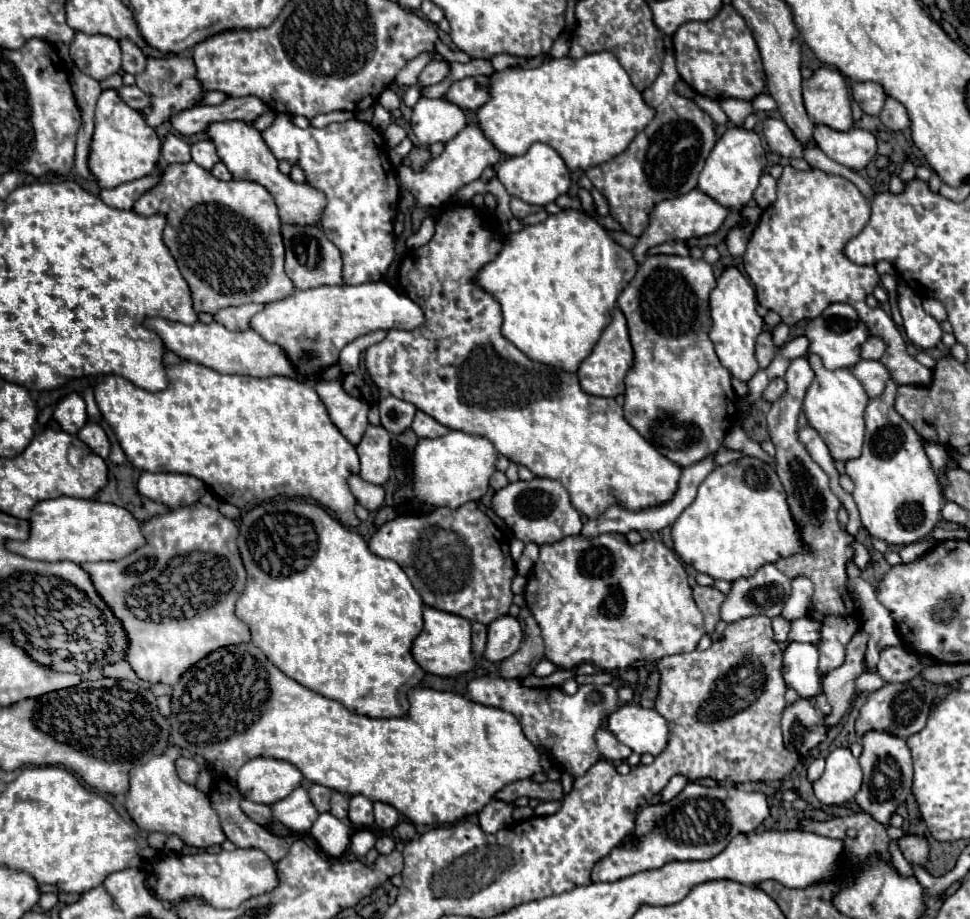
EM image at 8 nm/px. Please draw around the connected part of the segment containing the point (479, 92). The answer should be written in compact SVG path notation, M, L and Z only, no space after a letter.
M475 76L475 78L463 78L445 94L445 100L457 104L459 108L477 110L489 100L489 78L487 76Z

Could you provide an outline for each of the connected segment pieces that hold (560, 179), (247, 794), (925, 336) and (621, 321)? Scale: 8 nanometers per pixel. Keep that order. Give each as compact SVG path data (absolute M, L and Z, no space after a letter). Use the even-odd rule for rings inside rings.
M533 144L529 152L525 152L523 156L503 160L497 166L497 178L501 180L509 196L521 198L523 202L535 204L535 206L545 206L549 202L555 202L561 194L567 194L571 186L569 168L565 166L563 158L547 144Z
M253 758L243 764L235 784L243 798L271 806L289 796L301 780L301 772L289 762L275 758Z
M897 276L897 284L899 284L897 288L899 310L903 316L903 326L905 326L909 340L921 346L923 350L935 348L943 336L939 322L923 310L919 296L915 296L915 292L899 276Z
M619 308L613 310L611 314L611 324L603 330L599 342L595 344L593 352L579 364L577 368L577 376L579 376L579 384L581 388L591 394L591 396L619 396L625 392L625 384L623 378L627 374L627 370L633 364L633 348L629 342L629 334L627 334L627 322L625 316L621 314Z

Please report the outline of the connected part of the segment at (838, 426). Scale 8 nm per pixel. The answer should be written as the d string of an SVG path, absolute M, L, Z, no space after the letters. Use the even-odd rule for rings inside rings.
M811 354L807 360L815 372L815 380L811 382L803 400L803 412L809 420L809 426L813 426L821 434L821 438L829 446L835 460L847 462L847 460L859 458L863 448L863 436L865 436L863 414L865 414L869 396L865 394L861 382L853 376L851 370L847 368L827 370L821 358L815 354Z

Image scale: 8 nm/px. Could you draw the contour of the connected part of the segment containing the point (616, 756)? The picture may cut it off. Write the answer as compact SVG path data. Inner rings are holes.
M599 728L595 732L595 742L597 742L599 752L607 760L623 760L623 758L629 758L629 754L631 754L631 750L625 744L621 744L607 728Z

